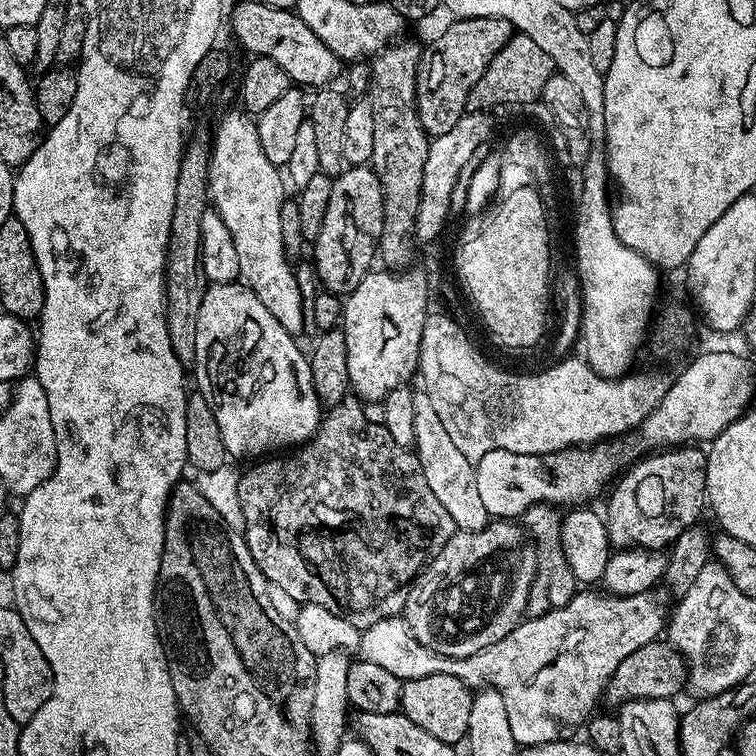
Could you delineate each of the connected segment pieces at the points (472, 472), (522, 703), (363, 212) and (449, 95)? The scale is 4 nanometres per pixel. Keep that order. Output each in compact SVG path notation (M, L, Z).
M413 391L412 405L412 434L414 437L414 451L420 459L420 467L426 478L426 486L434 490L434 498L446 506L450 518L454 518L457 529L476 530L481 527L482 509L478 498L478 486L476 485L476 470L470 461L458 452L453 440L446 434L445 427L438 420L438 412L426 392Z
M577 591L576 597L570 603L545 611L548 613L544 617L521 619L520 625L510 630L506 638L486 646L486 650L478 654L458 659L440 654L437 649L428 647L427 643L419 643L411 634L403 617L388 617L369 623L368 628L365 627L364 659L376 666L382 666L401 682L444 673L454 674L454 678L458 678L473 690L483 689L485 685L497 688L506 702L510 730L517 742L529 746L562 740L574 733L572 731L580 723L581 727L593 715L592 707L598 702L601 703L608 679L612 677L614 670L618 670L622 658L634 654L634 650L642 646L659 641L666 628L666 612L664 616L664 608L655 600L655 595L647 592L637 596L601 595L596 592Z
M353 165L344 170L342 175L332 181L330 200L324 216L320 232L312 248L314 248L314 264L316 272L327 291L339 293L347 283L354 289L363 276L367 276L376 258L376 247L383 226L383 192L380 177L370 166Z
M469 16L467 18L456 18L453 24L433 42L429 48L423 49L420 57L420 67L416 69L416 113L420 124L429 137L435 138L453 129L454 124L466 113L470 90L474 90L474 82L486 74L486 66L510 42L514 29L510 21L497 16Z

